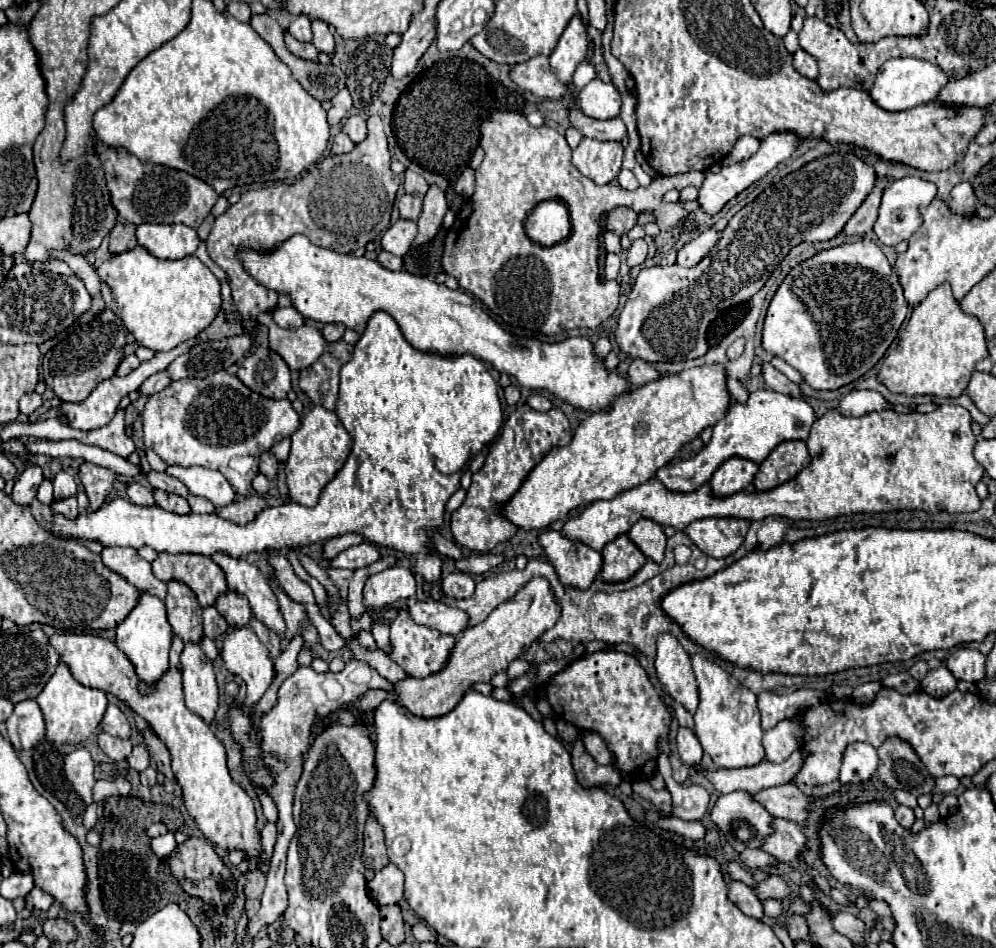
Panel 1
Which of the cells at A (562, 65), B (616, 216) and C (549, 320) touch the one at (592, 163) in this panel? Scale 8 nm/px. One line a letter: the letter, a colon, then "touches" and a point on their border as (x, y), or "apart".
A: apart
B: apart
C: touches (583, 174)

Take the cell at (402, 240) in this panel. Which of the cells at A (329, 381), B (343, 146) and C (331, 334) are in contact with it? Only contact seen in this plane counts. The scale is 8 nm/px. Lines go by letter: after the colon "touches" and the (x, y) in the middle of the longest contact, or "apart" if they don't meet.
A: apart
B: apart
C: apart

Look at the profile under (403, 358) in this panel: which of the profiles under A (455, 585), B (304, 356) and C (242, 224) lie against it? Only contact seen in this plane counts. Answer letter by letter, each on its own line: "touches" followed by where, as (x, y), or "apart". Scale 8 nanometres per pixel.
A: touches (441, 586)
B: apart
C: apart

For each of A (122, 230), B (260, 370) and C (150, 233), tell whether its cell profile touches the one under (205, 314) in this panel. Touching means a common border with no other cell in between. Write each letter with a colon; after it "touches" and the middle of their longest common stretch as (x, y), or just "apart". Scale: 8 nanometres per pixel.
A: touches (124, 251)
B: apart
C: touches (158, 257)

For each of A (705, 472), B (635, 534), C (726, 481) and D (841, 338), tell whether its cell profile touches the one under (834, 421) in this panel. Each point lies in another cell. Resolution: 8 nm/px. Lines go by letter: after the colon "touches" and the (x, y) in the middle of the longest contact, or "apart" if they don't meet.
A: touches (678, 491)
B: touches (647, 519)
C: touches (722, 497)
D: apart

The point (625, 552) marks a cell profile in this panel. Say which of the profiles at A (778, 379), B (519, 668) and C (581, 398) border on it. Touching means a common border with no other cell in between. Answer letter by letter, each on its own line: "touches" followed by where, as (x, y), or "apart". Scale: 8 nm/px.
A: apart
B: apart
C: apart

